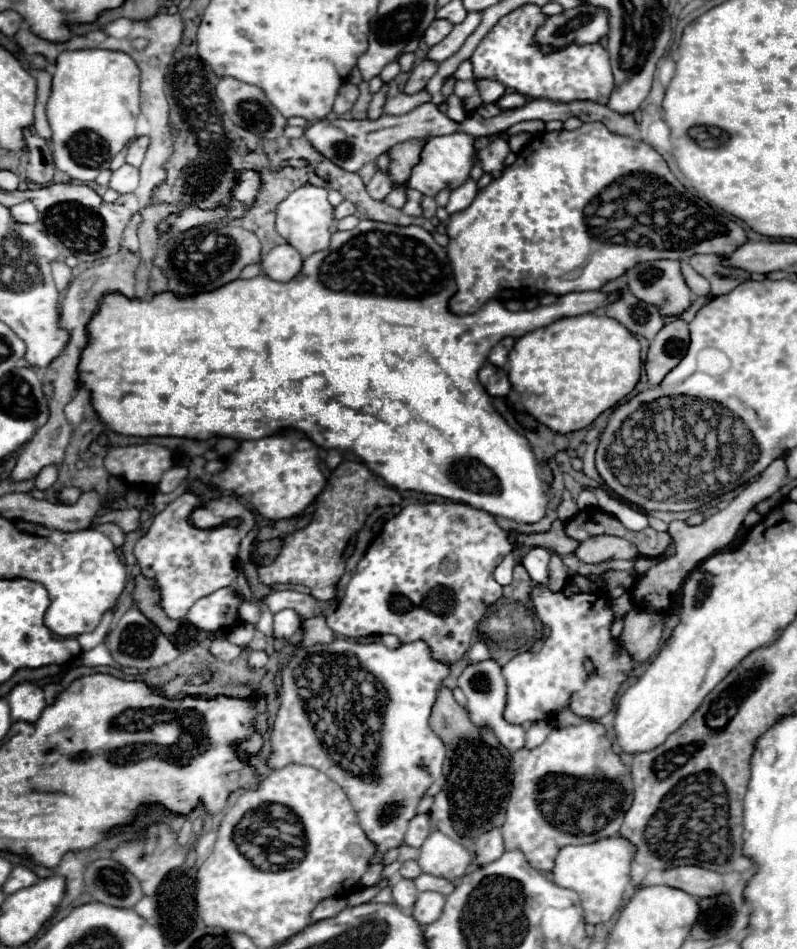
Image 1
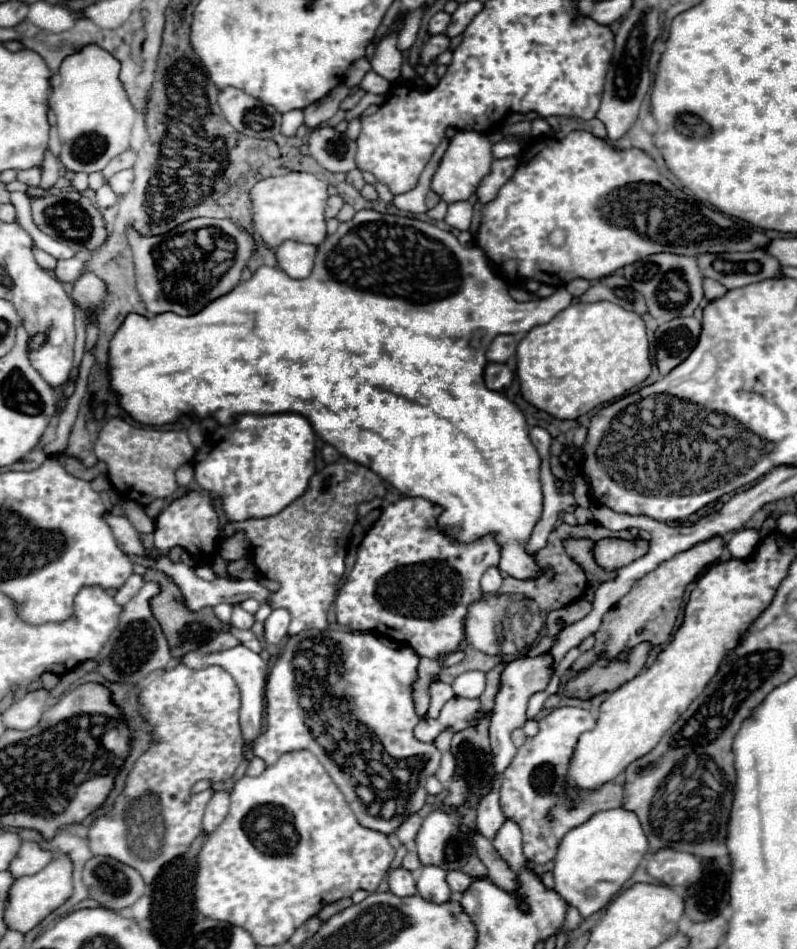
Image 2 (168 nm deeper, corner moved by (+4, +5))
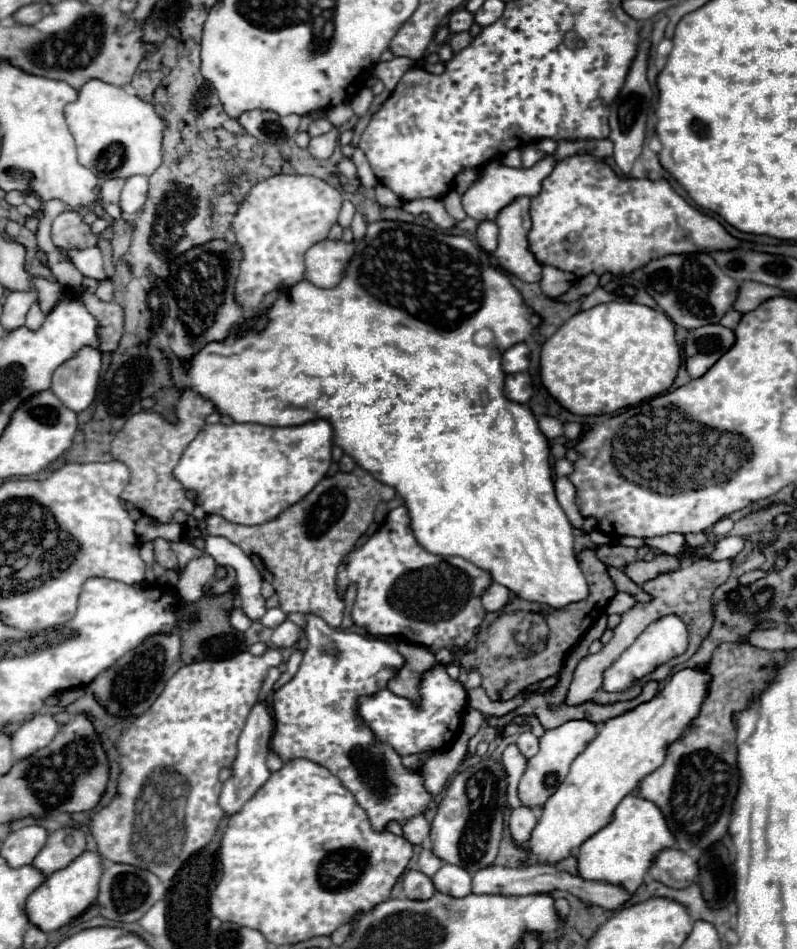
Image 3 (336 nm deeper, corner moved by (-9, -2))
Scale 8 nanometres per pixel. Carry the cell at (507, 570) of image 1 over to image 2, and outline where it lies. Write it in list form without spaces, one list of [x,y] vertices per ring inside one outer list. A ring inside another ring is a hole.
[[[490,567],[484,575],[482,575],[482,591],[484,593],[496,593],[502,585],[502,575],[498,567]]]

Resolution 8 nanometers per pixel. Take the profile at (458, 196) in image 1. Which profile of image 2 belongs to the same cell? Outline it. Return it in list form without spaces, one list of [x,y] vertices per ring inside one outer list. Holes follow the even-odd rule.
[[[456,201],[448,205],[448,213],[444,217],[444,221],[450,227],[456,227],[458,231],[468,231],[470,229],[470,221],[472,221],[472,205],[468,201]]]

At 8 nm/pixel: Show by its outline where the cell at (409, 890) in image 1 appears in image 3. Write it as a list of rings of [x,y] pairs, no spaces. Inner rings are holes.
[[[409,870],[403,874],[403,890],[409,900],[429,900],[435,894],[431,878],[419,870]]]

